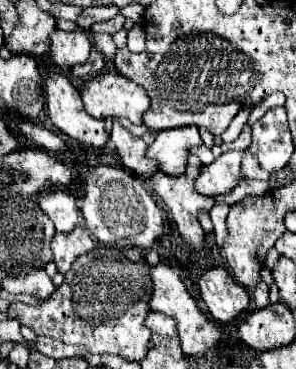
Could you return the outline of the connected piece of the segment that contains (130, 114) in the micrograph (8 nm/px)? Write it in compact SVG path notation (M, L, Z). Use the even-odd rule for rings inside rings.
M119 72L97 74L83 82L79 92L85 112L99 120L121 116L129 118L133 124L141 124L141 116L149 108L145 88L127 80Z

